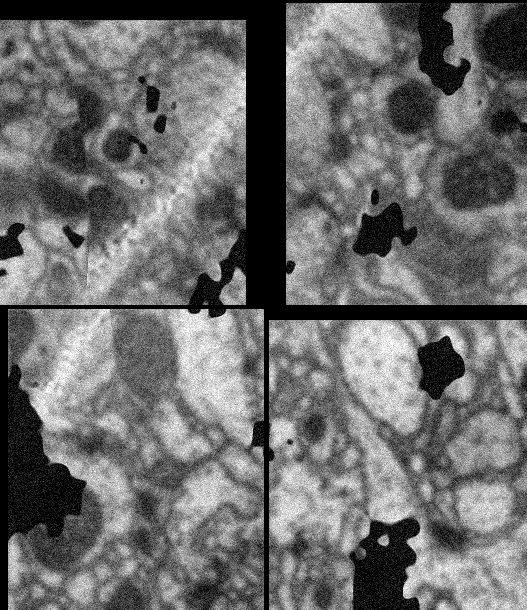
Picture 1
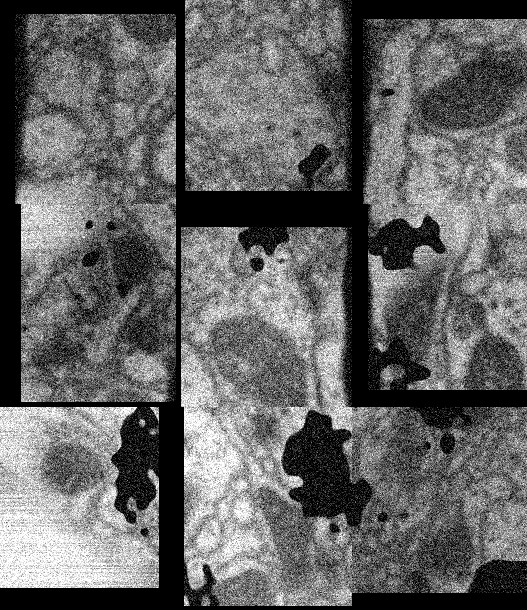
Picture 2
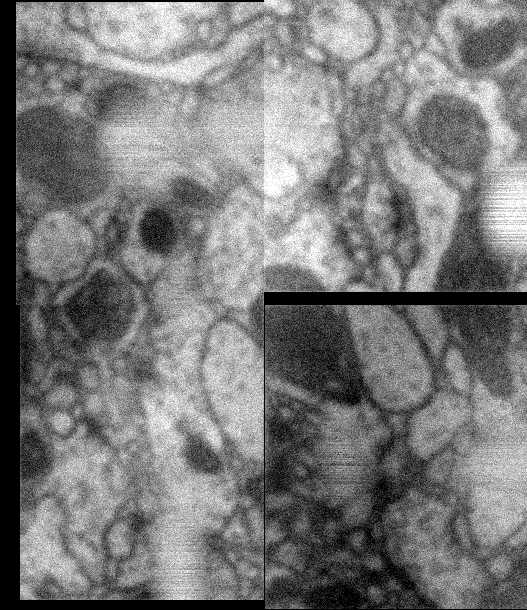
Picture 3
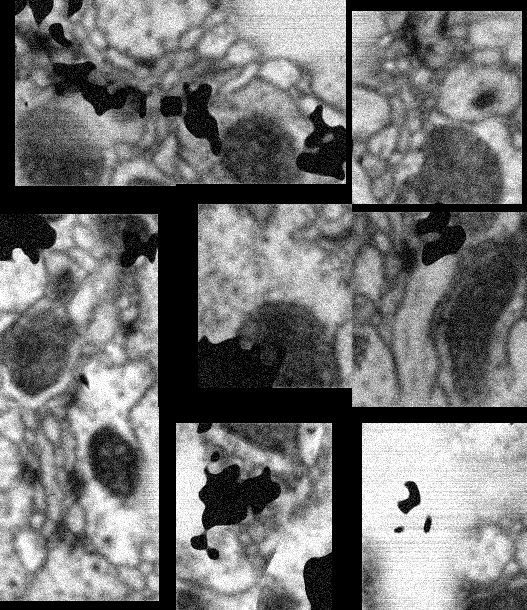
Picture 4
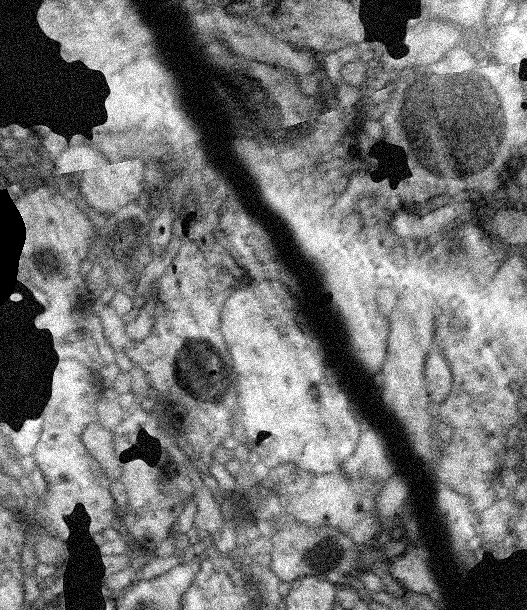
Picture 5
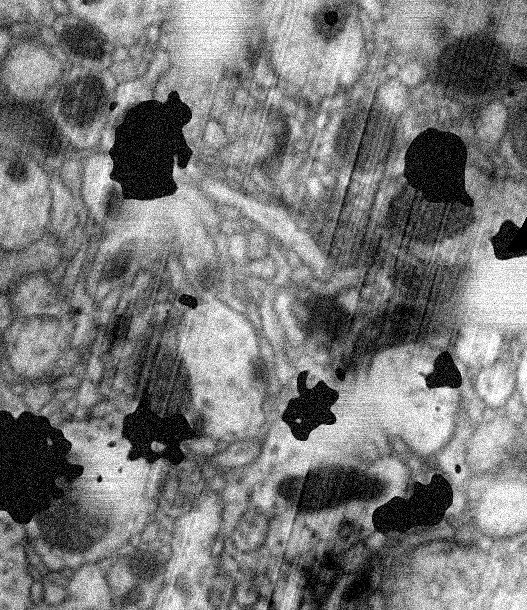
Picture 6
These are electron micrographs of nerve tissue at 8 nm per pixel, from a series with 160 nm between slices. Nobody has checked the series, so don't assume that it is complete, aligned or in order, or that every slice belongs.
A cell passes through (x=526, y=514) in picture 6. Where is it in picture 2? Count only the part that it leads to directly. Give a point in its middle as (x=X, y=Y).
(x=51, y=139)

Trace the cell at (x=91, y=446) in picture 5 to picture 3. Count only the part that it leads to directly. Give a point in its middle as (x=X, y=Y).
(x=120, y=537)

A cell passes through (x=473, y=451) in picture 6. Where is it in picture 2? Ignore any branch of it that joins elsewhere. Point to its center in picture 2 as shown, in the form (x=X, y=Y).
(x=69, y=82)

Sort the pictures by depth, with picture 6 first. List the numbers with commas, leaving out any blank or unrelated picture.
6, 1, 2, 3, 4, 5

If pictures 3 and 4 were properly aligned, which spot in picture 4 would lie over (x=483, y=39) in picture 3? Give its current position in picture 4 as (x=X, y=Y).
(x=491, y=81)

